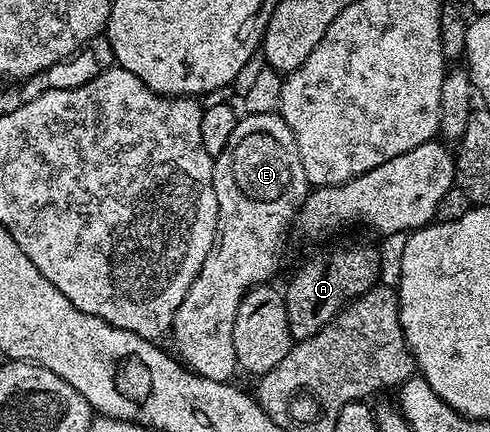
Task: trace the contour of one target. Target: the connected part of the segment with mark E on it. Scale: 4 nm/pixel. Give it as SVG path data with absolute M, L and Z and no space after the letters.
M279 112L241 116L234 127L234 135L230 135L230 143L226 143L226 151L213 160L212 178L214 195L218 199L216 238L210 255L206 255L206 263L202 263L202 271L198 271L194 283L190 283L190 291L186 291L186 299L182 299L174 315L170 337L176 340L179 358L192 372L206 379L231 382L232 372L238 369L234 355L234 319L238 319L238 307L249 289L273 280L271 277L284 253L284 236L292 221L294 225L297 220L310 186L294 131L290 131Z

